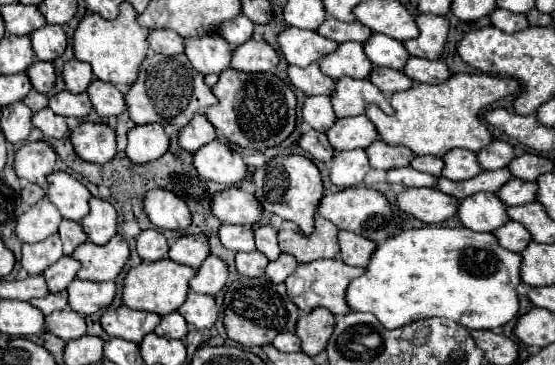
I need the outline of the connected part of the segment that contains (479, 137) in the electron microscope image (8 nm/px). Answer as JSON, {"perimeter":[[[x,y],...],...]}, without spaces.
{"perimeter":[[[453,74],[439,86],[433,84],[413,84],[411,90],[395,92],[391,96],[393,114],[387,116],[379,106],[371,104],[365,110],[365,116],[375,124],[379,136],[387,144],[403,144],[417,156],[443,156],[451,148],[481,150],[491,142],[487,126],[479,120],[481,110],[497,102],[507,94],[519,92],[519,82],[507,76],[493,74]]]}

